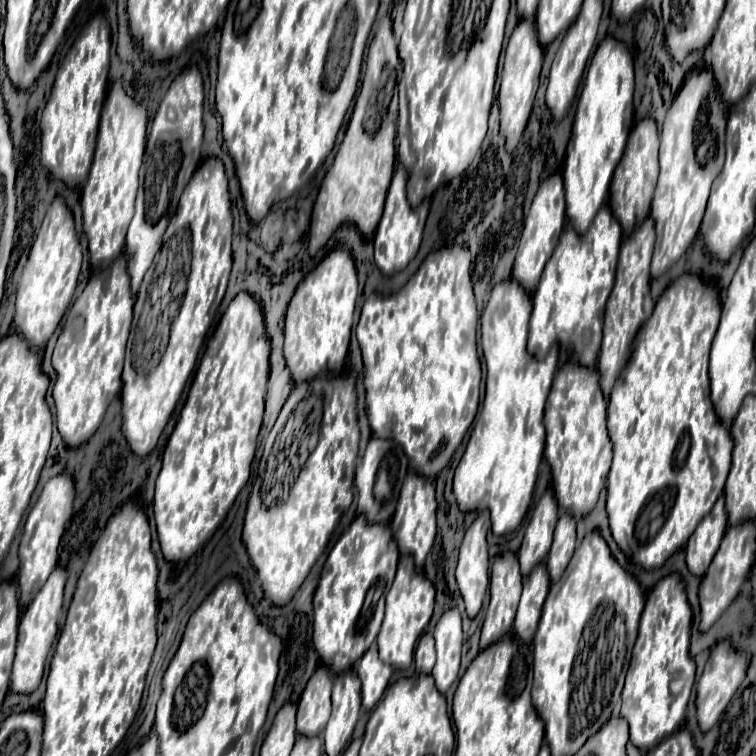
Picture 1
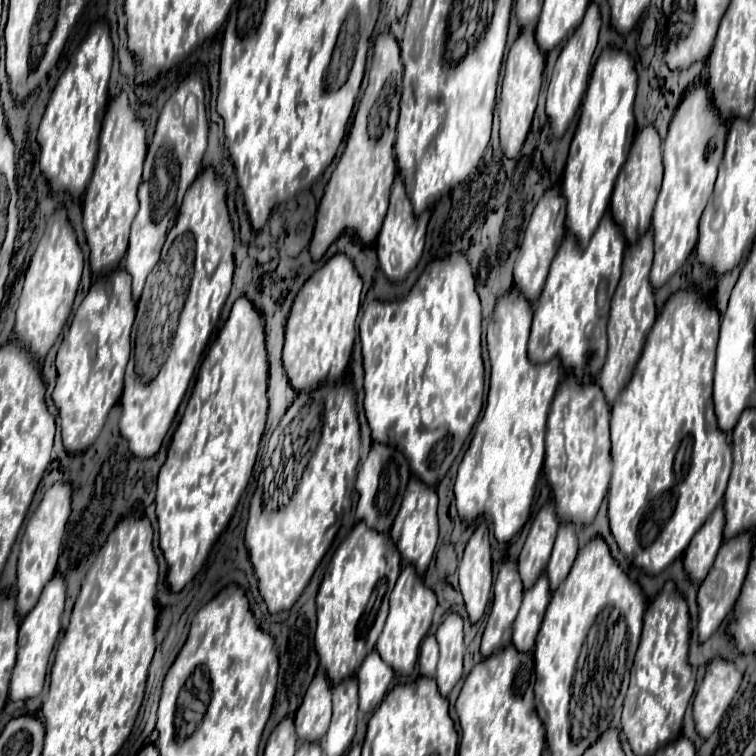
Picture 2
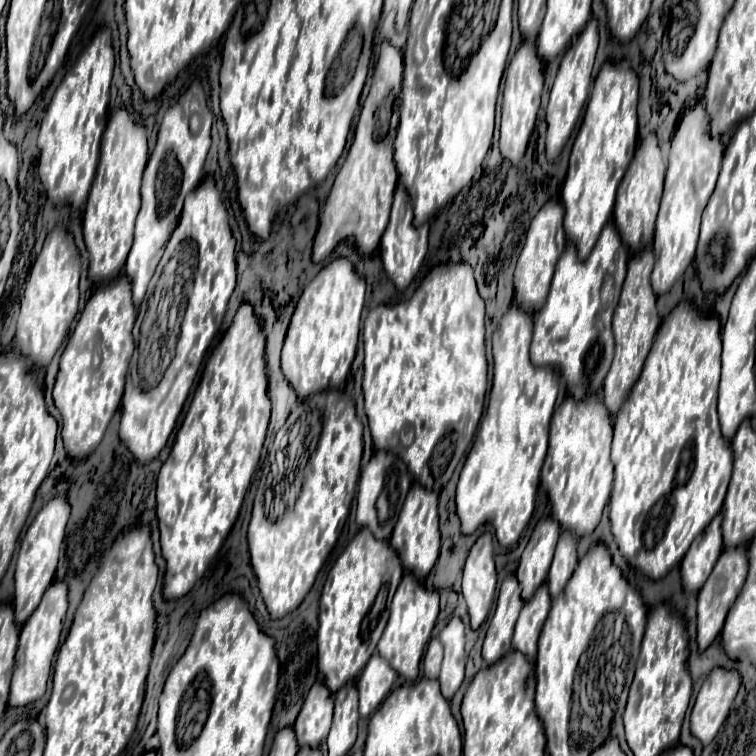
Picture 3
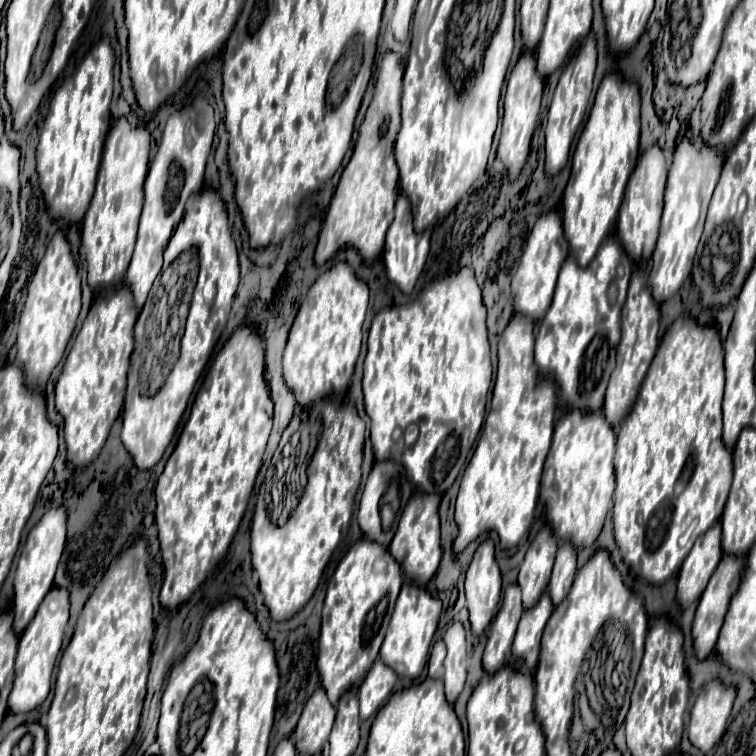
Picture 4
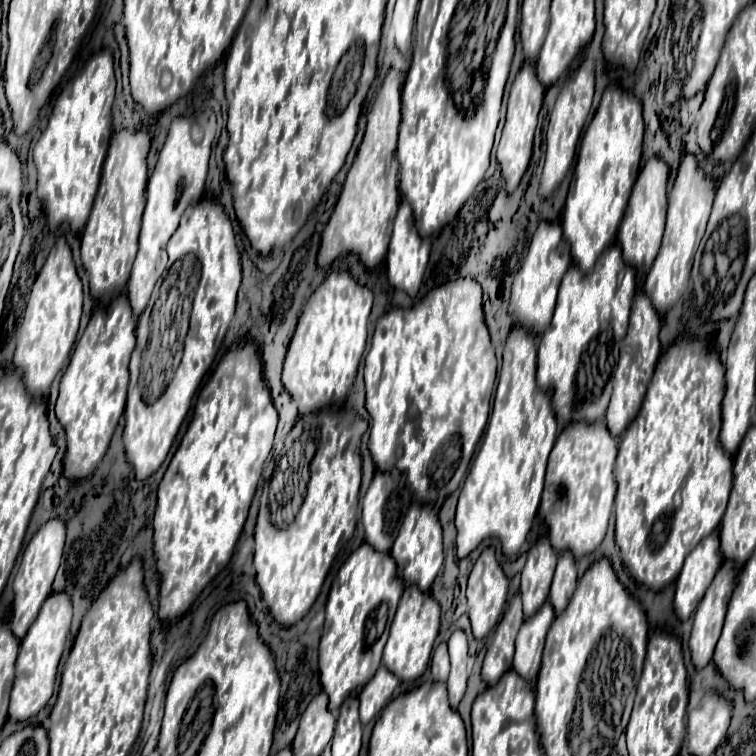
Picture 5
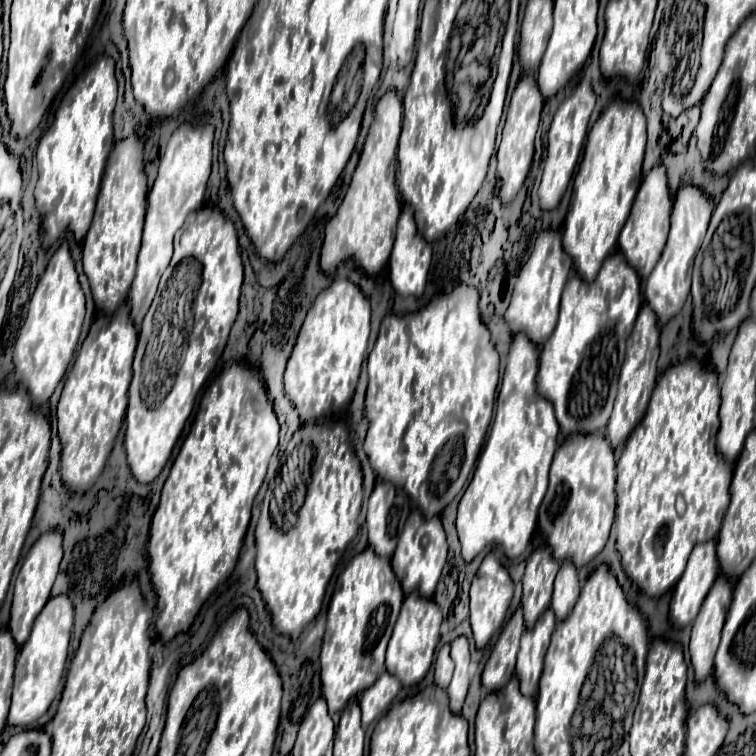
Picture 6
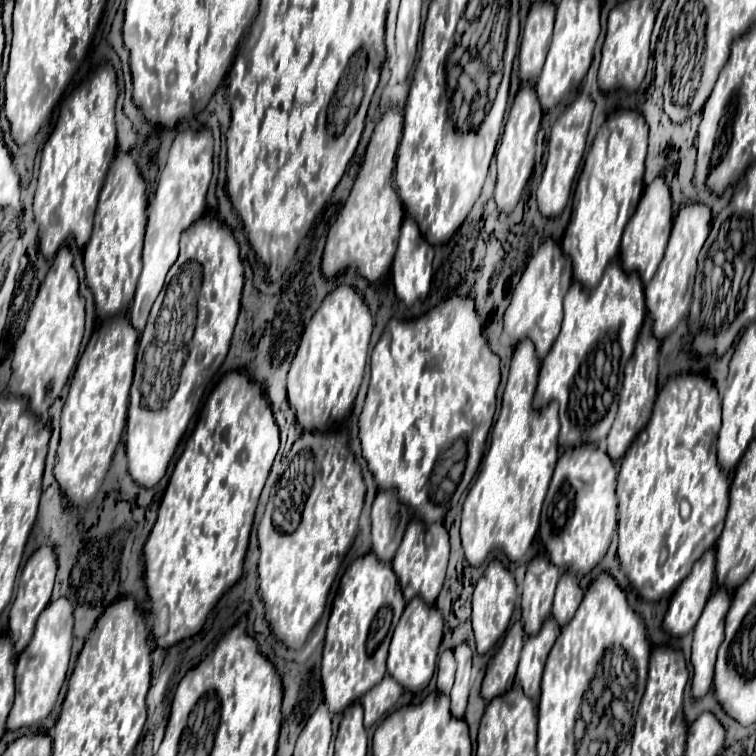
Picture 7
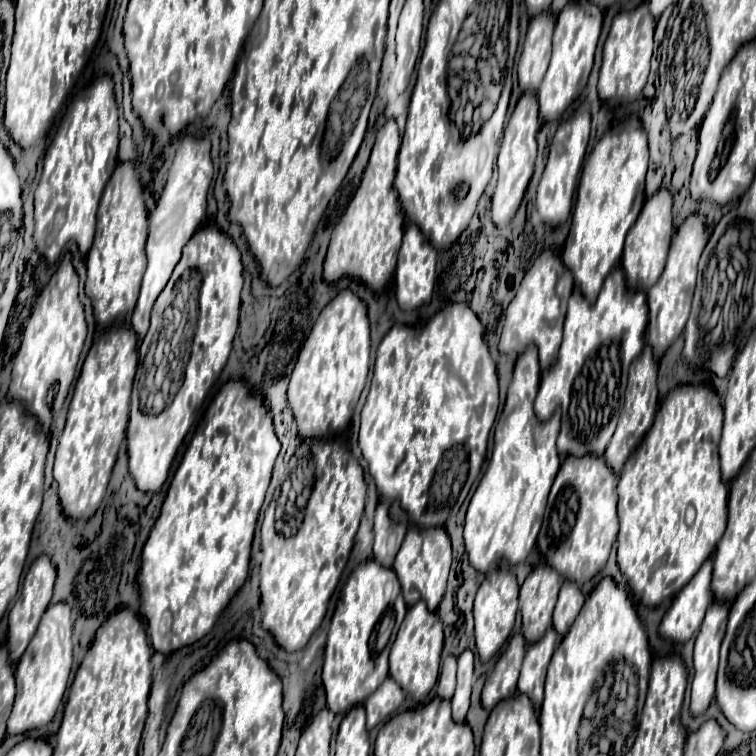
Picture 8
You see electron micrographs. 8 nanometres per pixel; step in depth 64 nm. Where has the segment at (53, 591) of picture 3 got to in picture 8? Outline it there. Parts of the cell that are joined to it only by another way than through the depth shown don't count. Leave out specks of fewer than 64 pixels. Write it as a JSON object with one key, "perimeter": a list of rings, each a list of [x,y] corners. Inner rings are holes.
{"perimeter":[[[56,602],[50,608],[46,608],[36,630],[36,636],[30,642],[32,646],[26,648],[26,652],[16,664],[16,692],[22,692],[16,696],[16,702],[8,718],[8,734],[22,734],[26,730],[40,728],[54,718],[58,704],[64,696],[72,666],[72,624],[72,612],[66,602]]]}

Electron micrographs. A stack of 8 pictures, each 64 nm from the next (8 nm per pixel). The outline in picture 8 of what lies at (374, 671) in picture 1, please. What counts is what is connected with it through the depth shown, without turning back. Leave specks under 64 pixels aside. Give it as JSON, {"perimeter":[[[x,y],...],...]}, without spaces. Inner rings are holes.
{"perimeter":[[[388,676],[382,682],[382,686],[378,686],[378,690],[372,692],[364,702],[368,730],[374,728],[376,724],[382,724],[392,712],[396,712],[402,700],[404,700],[402,688],[398,688],[398,684]]]}

